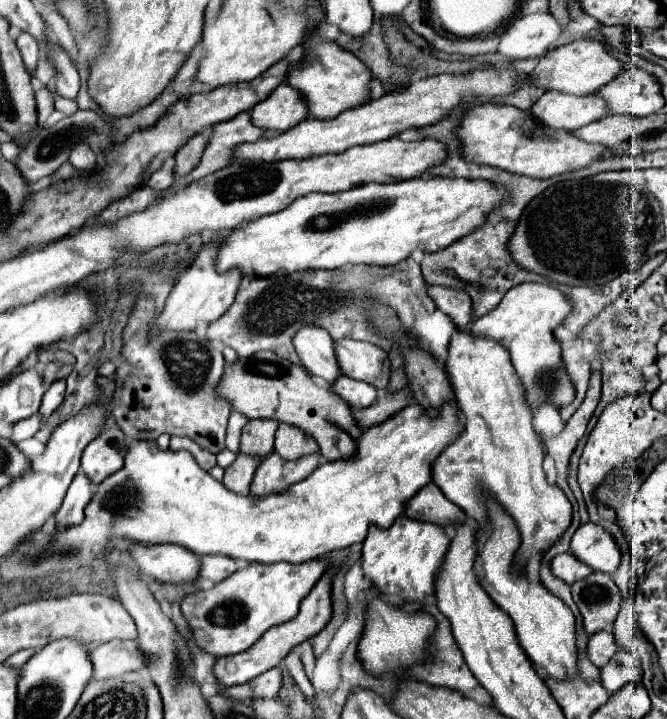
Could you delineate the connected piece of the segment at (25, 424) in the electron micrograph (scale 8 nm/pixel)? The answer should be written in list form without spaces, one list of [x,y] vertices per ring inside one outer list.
[[[34,414],[34,416],[30,416],[30,418],[26,418],[26,420],[18,422],[18,424],[14,424],[14,432],[12,432],[10,440],[14,444],[18,444],[18,442],[22,442],[26,438],[32,438],[40,430],[40,426],[42,426],[42,418],[38,414]]]

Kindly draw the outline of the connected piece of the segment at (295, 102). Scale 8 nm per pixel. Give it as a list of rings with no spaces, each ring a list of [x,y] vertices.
[[[280,84],[266,100],[250,108],[252,122],[266,132],[286,132],[308,116],[308,106],[300,92]]]

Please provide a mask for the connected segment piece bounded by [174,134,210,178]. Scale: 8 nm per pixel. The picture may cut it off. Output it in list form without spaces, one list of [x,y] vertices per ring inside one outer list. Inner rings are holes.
[[[196,134],[196,136],[192,136],[192,138],[188,140],[188,144],[184,144],[184,146],[176,152],[176,156],[174,156],[174,160],[176,160],[174,172],[176,172],[178,178],[180,178],[180,176],[186,176],[186,174],[200,162],[202,152],[204,152],[208,140],[210,140],[208,134]]]

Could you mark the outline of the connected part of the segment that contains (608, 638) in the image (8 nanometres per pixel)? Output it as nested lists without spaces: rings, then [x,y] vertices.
[[[606,630],[592,634],[588,640],[588,646],[586,646],[586,654],[588,654],[590,662],[596,664],[598,668],[602,668],[618,650],[620,650],[620,646],[616,644],[612,632],[606,632]]]

